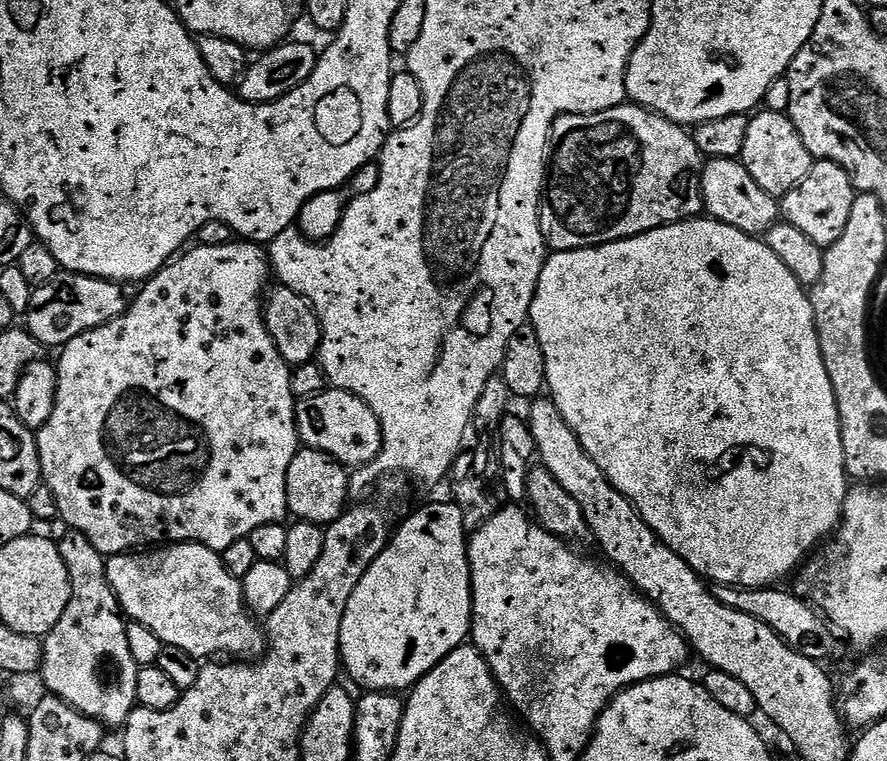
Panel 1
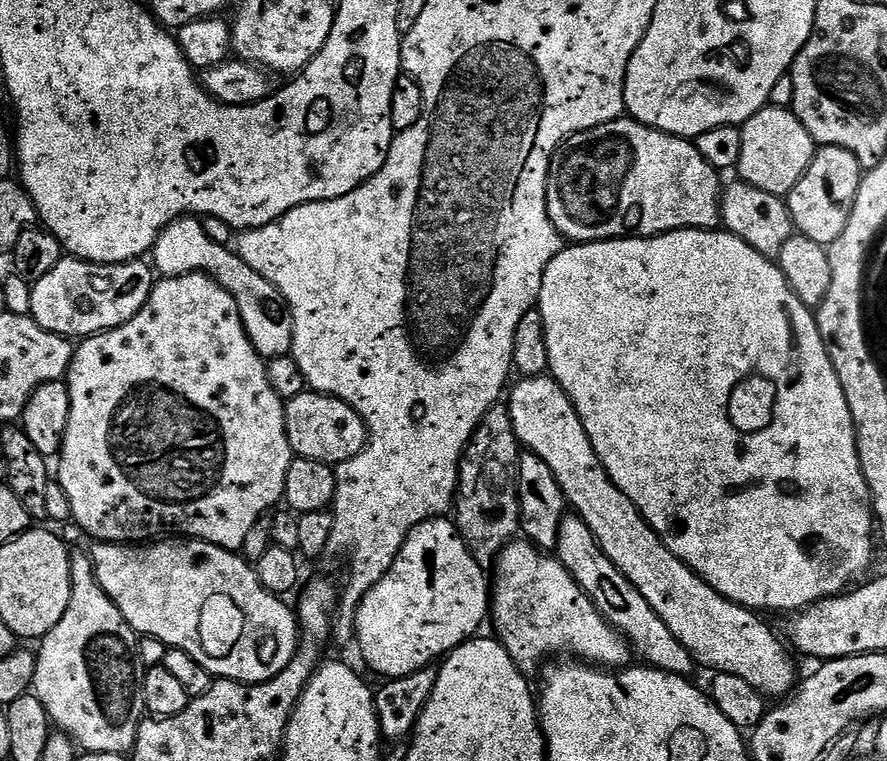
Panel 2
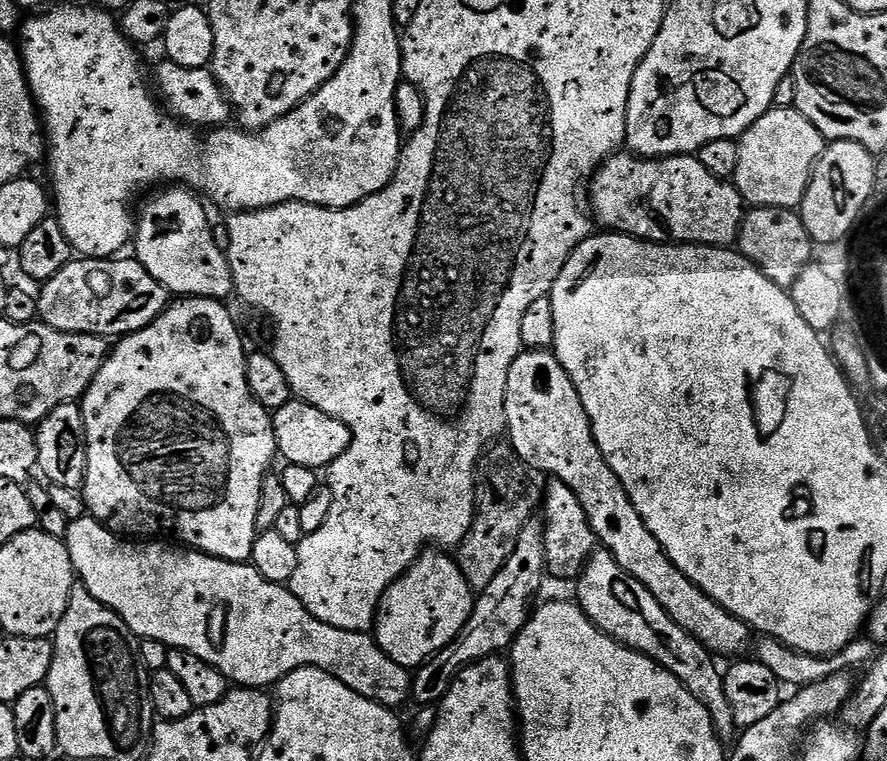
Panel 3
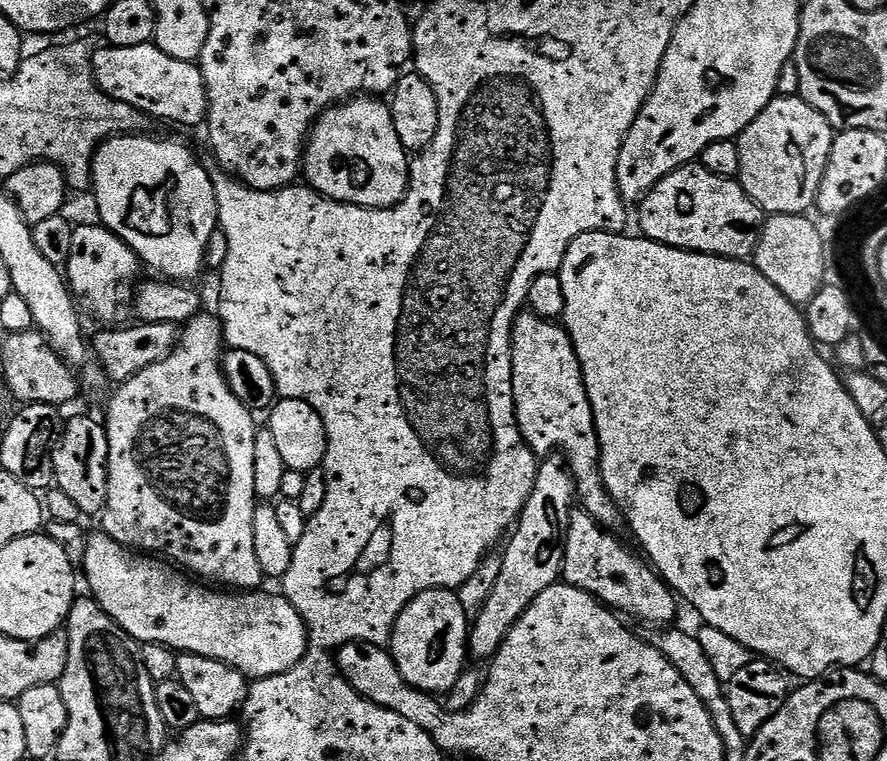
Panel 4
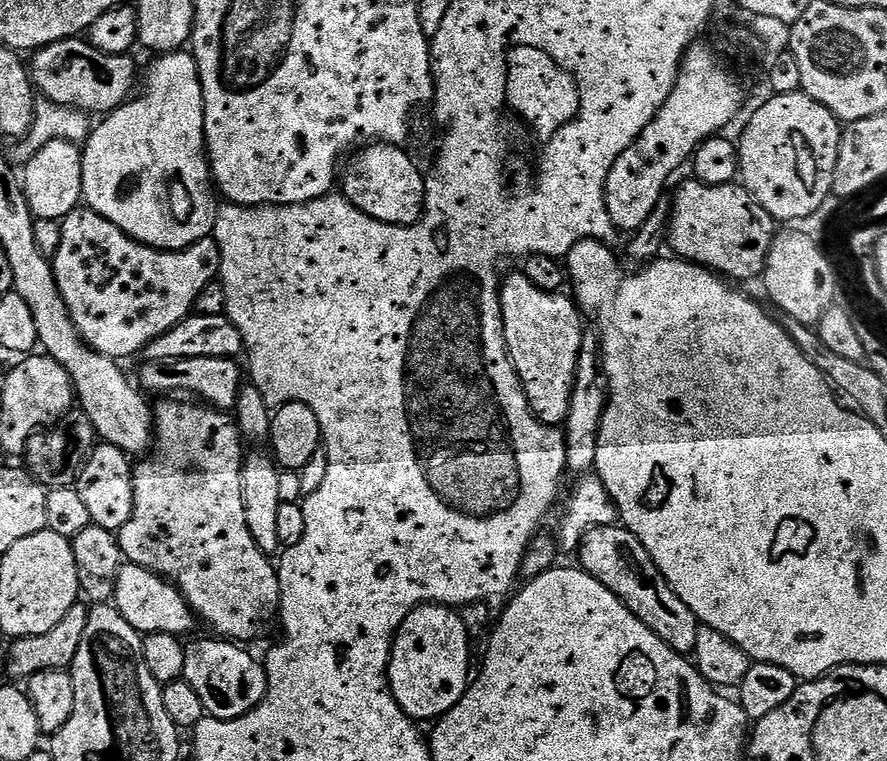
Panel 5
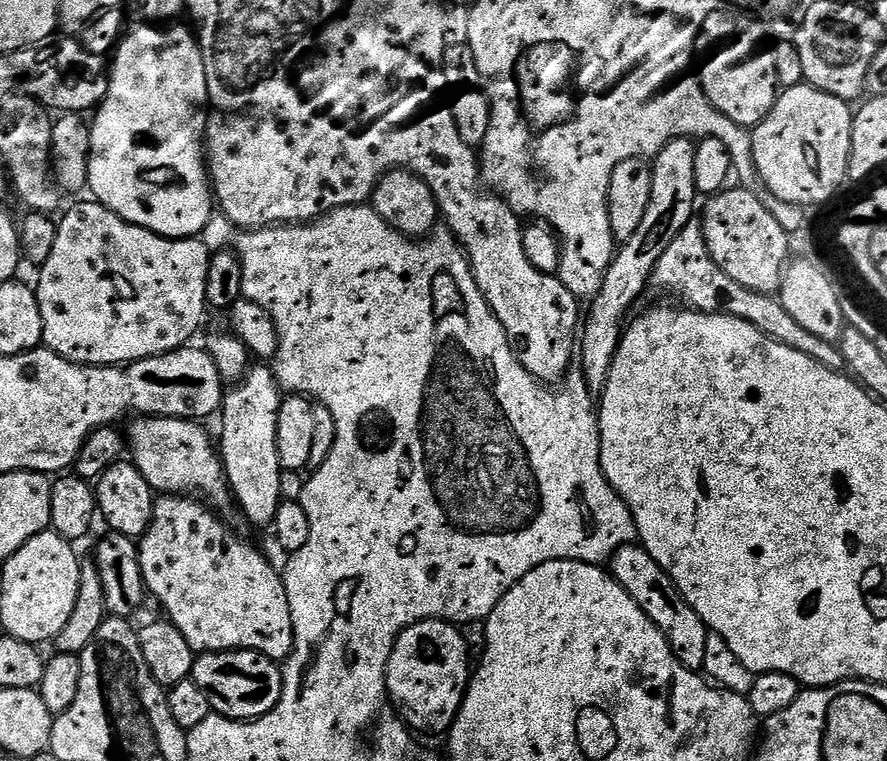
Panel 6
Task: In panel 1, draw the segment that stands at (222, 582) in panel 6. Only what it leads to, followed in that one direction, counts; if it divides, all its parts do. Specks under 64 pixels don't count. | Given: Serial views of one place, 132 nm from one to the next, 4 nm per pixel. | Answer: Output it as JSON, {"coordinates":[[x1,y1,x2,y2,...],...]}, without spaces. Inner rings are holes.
{"coordinates":[[229,242,222,246,200,244,195,247,189,247,179,258,165,264,137,291,135,300,121,316,94,330,78,334,78,338,64,345,56,364,58,390,54,414,50,414,50,422,46,422,46,426,36,432,40,465,44,471,42,480,50,490,54,490,60,511,59,519,65,520,69,529,86,534,86,538,90,538,92,545,105,558,171,543,201,544,222,554,226,546,247,540,250,533,258,530,258,526,279,524,285,519,283,516,289,515,286,474,298,451,298,401,292,392,292,368,284,361,282,354,278,354,264,326,268,276,270,280,269,257,256,242]]}

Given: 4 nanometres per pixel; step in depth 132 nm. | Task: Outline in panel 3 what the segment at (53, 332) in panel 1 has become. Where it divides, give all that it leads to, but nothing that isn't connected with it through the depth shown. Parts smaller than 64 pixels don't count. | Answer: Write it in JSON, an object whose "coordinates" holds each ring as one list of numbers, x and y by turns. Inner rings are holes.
{"coordinates":[[74,258,54,278,43,281,38,292,38,316,45,324,49,324,59,332,85,332,91,336,103,336,105,338,123,338,129,332,137,332,154,318,164,313,164,309,170,303,170,294,155,278,141,265,139,260,129,258,105,258,94,260,91,258]]}

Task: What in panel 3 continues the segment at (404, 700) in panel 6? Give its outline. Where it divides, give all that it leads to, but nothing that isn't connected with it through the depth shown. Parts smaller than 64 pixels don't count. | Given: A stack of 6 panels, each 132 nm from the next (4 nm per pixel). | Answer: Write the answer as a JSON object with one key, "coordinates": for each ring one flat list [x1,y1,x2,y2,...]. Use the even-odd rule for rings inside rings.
{"coordinates":[[440,550,425,551,408,567,407,572,399,576,384,592,380,606,376,610,374,625,376,642,386,655,394,658,394,662,398,662,409,670,415,670,455,641,456,635,460,633,464,628,464,623,470,618,473,603,473,590,466,582,455,559]]}

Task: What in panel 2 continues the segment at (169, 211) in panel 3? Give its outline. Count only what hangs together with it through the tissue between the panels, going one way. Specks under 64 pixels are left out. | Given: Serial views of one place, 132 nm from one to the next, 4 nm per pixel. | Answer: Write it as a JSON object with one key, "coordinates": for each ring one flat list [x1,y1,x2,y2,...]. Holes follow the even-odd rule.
{"coordinates":[[181,218,175,220,156,240,152,249,151,259,156,259,154,268,161,277,184,276,188,272,201,272,211,276,230,293,238,306,238,314,244,323,246,334,254,346,254,350,265,361,279,356,289,355,294,342,294,322,292,311,280,297,280,292,258,270,246,266,246,262,235,251,229,250,223,244,216,244,206,234,203,223,196,218]]}

